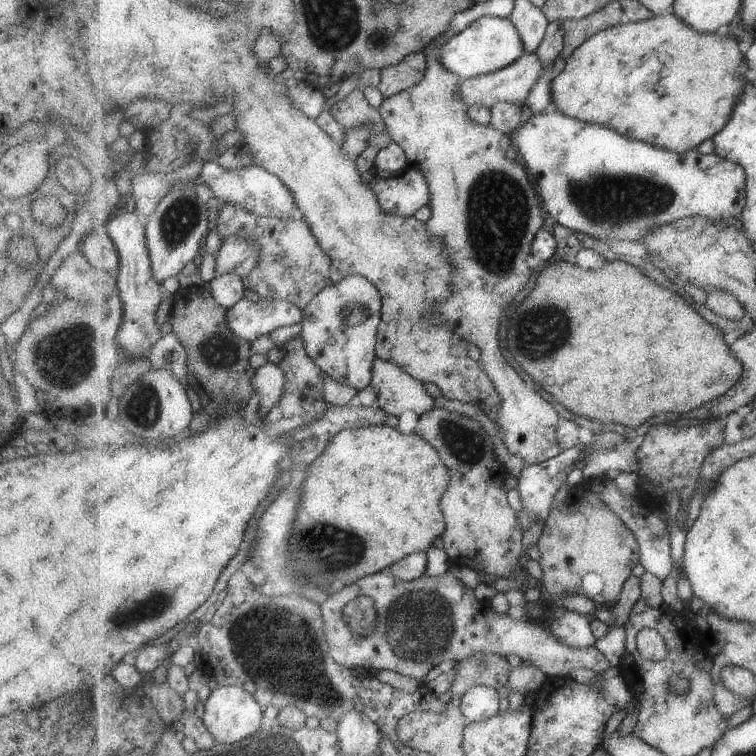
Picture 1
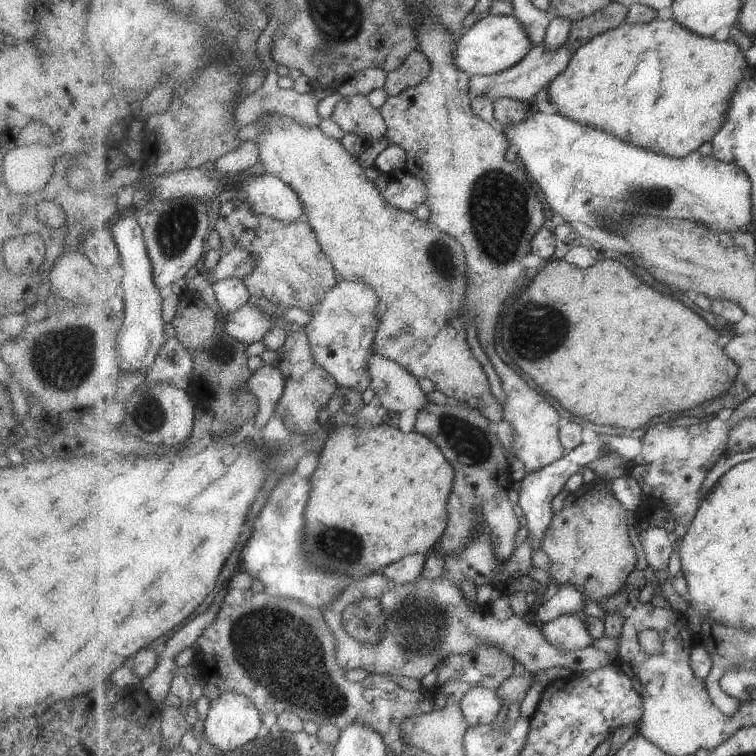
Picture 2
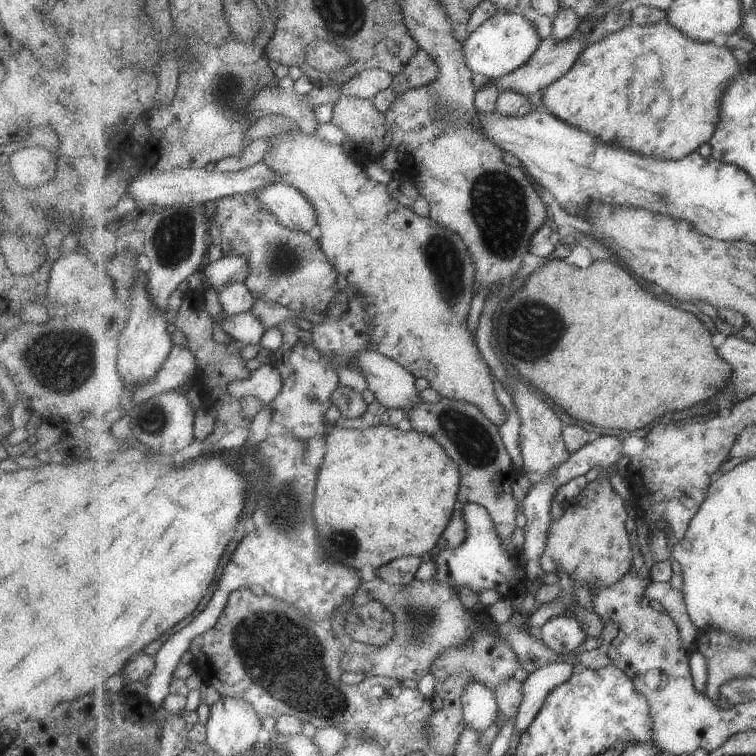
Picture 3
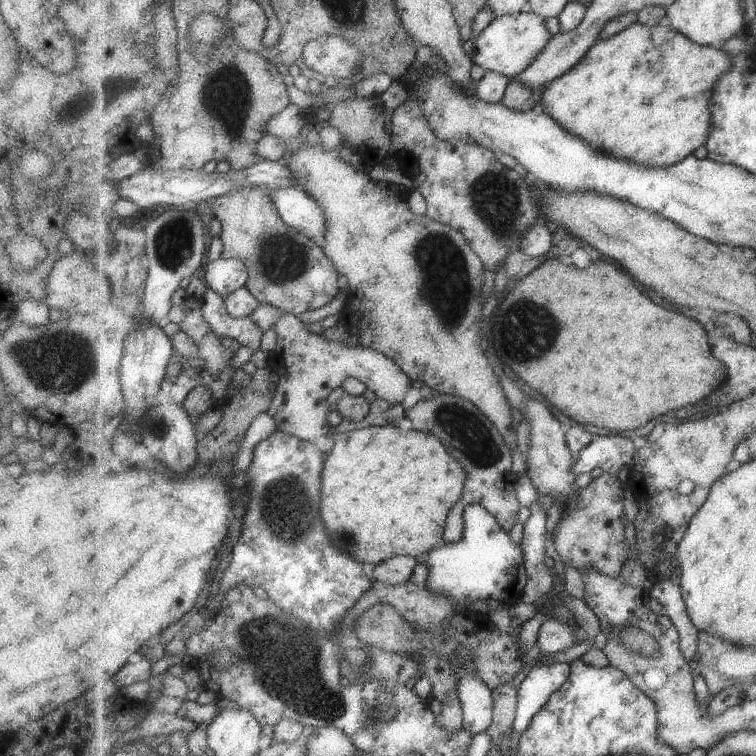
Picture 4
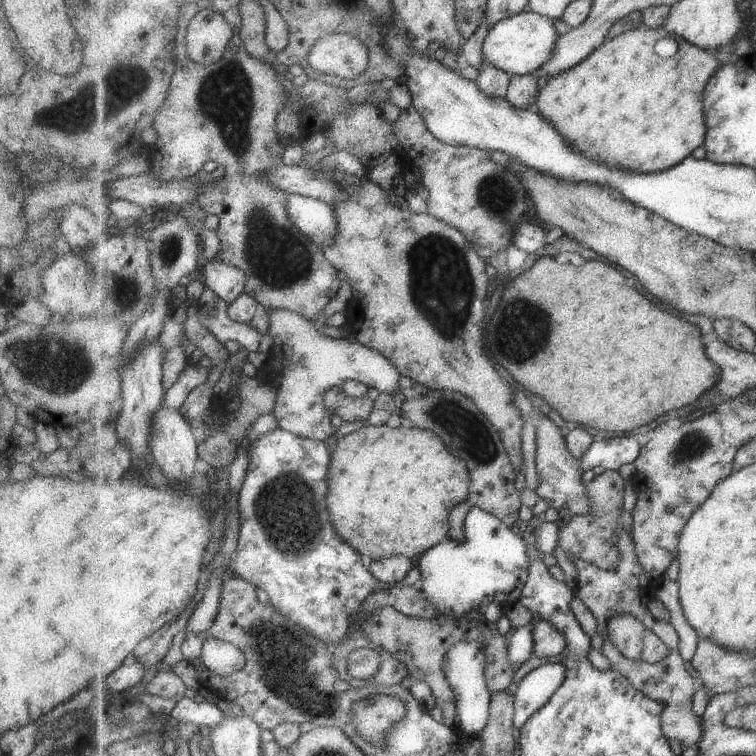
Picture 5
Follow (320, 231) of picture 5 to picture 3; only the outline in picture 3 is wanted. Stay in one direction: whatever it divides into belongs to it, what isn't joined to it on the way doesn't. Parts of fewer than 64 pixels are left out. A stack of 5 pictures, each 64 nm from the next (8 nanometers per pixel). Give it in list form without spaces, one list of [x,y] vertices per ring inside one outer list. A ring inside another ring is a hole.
[[[283,181],[275,182],[265,188],[259,188],[253,194],[259,196],[259,200],[263,200],[263,208],[275,214],[278,220],[290,229],[307,233],[312,226],[317,225],[315,206],[295,186]]]

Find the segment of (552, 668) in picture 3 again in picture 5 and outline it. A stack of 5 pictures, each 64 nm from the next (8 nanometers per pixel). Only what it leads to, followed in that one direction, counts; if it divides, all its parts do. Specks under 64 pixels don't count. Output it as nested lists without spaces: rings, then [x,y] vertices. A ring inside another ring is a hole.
[[[562,662],[542,664],[521,680],[515,697],[514,726],[523,728],[527,720],[550,702],[567,678],[567,667]]]

